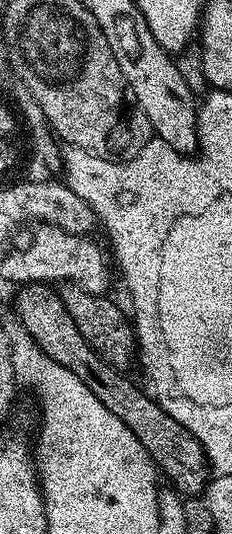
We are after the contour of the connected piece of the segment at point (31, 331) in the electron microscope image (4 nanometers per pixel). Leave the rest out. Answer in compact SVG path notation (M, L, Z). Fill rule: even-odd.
M27 283L16 288L17 291L17 319L21 322L20 330L51 357L63 369L71 369L131 433L135 433L137 440L147 449L154 464L159 468L160 474L170 479L176 490L185 497L204 496L209 485L211 472L209 472L209 459L207 448L179 421L175 421L162 409L152 394L144 395L128 378L128 374L116 371L107 365L83 341L83 333L75 329L75 321L71 321L71 313L63 305L60 294L47 283Z

